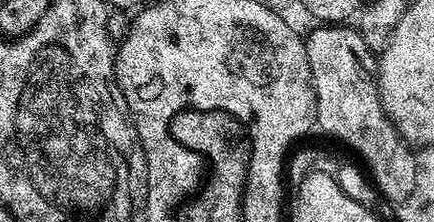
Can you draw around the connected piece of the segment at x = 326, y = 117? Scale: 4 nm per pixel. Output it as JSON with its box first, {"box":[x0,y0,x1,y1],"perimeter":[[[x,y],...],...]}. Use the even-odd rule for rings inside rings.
{"box":[304,27,410,186],"perimeter":[[[356,27],[345,28],[342,32],[318,31],[304,37],[307,62],[313,79],[315,102],[317,103],[318,129],[322,128],[329,136],[342,140],[349,148],[354,148],[365,159],[364,167],[374,185],[381,186],[385,180],[385,168],[396,164],[410,163],[410,145],[397,135],[377,98],[377,85],[374,83],[375,56],[370,45]]]}

